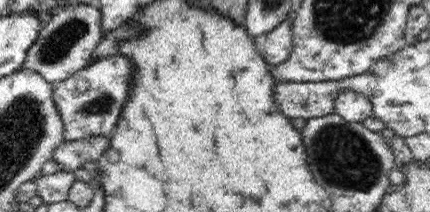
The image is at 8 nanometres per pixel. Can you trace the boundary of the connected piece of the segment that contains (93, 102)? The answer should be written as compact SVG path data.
M122 54L106 56L82 68L75 76L54 83L53 98L65 130L63 139L82 139L86 135L109 135L118 125L135 76L133 61Z

